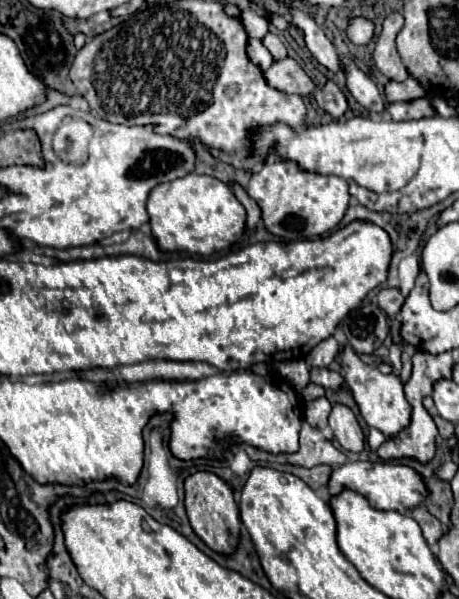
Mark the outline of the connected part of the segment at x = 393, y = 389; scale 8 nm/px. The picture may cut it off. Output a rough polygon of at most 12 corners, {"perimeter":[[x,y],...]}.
{"perimeter":[[349,346],[337,354],[367,426],[387,438],[409,424],[399,376]]}

